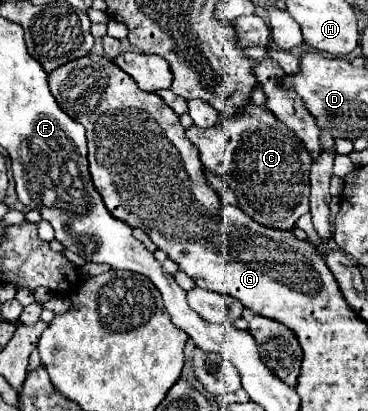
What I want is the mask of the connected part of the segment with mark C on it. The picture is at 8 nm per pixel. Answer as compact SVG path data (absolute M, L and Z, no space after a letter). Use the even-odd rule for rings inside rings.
M251 102L245 106L245 114L231 120L221 120L215 128L207 130L191 126L185 136L199 150L201 164L207 172L213 172L221 178L235 172L233 194L239 202L239 208L249 218L271 228L291 230L297 218L309 212L311 156L301 140L289 128L285 128L285 124L281 124L267 108L255 106Z

